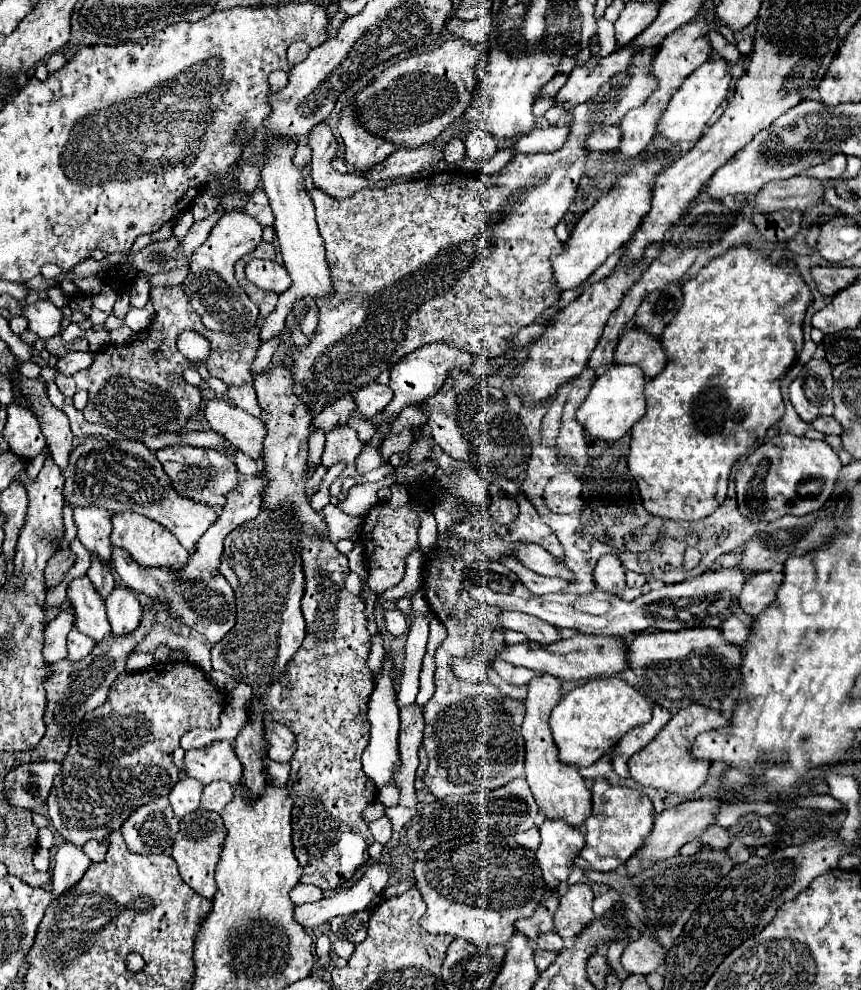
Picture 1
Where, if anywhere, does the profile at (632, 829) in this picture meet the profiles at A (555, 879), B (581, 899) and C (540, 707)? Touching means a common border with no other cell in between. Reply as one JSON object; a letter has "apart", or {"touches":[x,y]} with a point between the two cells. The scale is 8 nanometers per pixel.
{"A":{"touches":[584,841]},"B":"apart","C":{"touches":[591,809]}}

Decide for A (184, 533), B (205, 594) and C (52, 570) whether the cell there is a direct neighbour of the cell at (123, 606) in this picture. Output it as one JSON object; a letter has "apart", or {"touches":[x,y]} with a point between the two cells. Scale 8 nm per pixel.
{"A":"apart","B":{"touches":[132,590]},"C":"apart"}

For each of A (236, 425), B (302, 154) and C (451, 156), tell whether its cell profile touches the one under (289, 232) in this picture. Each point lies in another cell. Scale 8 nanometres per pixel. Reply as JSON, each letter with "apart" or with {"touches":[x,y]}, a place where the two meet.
{"A":"apart","B":{"touches":[294,156]},"C":"apart"}

